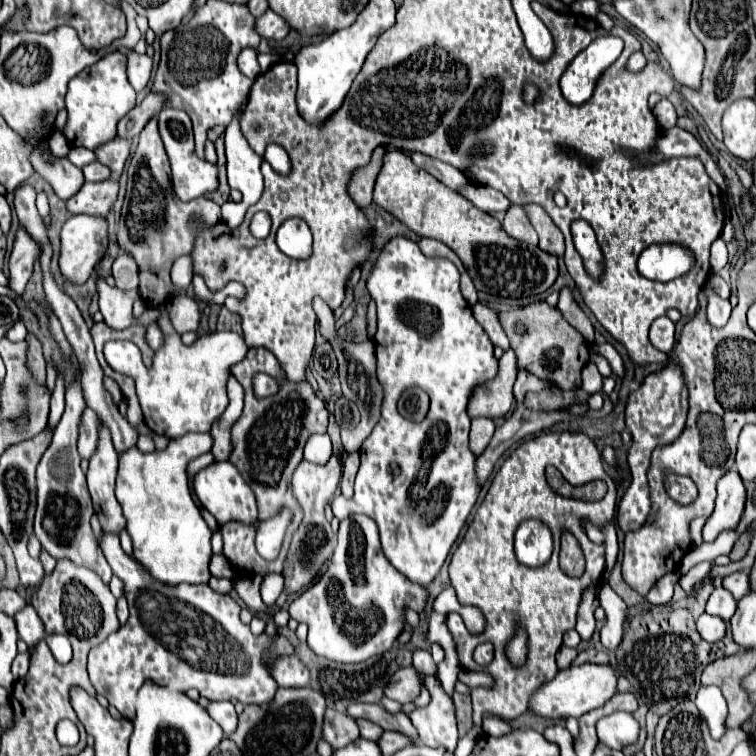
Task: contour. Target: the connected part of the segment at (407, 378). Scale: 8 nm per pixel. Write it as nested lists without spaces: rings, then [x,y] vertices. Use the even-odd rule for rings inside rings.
[[[393,238],[381,252],[367,288],[377,302],[377,372],[385,398],[381,420],[360,449],[355,494],[353,498],[335,495],[333,516],[337,520],[343,520],[349,514],[365,514],[373,518],[379,526],[381,546],[387,560],[411,582],[427,586],[439,574],[481,490],[475,472],[477,456],[469,448],[471,418],[467,414],[467,404],[477,386],[497,376],[499,360],[493,356],[493,342],[487,332],[477,324],[471,306],[467,308],[467,300],[459,290],[459,270],[449,258],[425,256],[417,242]],[[411,386],[419,386],[431,398],[431,408],[421,422],[403,418],[397,412],[397,400],[403,390]]]

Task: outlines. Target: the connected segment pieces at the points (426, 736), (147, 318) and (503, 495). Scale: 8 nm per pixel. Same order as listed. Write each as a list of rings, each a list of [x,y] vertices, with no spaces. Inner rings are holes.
[[[427,676],[423,680],[423,686],[427,686],[431,692],[429,708],[417,708],[415,712],[409,714],[409,718],[425,746],[429,748],[443,746],[447,752],[453,754],[459,740],[453,700],[443,692],[435,676]]]
[[[105,280],[97,282],[97,290],[99,290],[99,310],[105,318],[105,322],[109,326],[113,326],[115,330],[132,325],[148,326],[151,323],[156,323],[160,317],[158,309],[150,307],[146,309],[141,318],[133,318],[131,306],[133,306],[135,298],[139,296],[137,290],[121,292],[119,288],[107,286]]]
[[[549,432],[549,436],[527,440],[517,450],[513,450],[513,454],[503,462],[501,470],[495,474],[485,500],[477,508],[475,518],[467,528],[461,544],[453,552],[449,564],[449,578],[453,588],[457,590],[459,604],[479,606],[487,618],[485,632],[479,636],[471,636],[467,630],[461,630],[459,614],[447,616],[447,626],[457,642],[461,666],[465,670],[479,670],[479,664],[473,660],[473,650],[483,642],[491,642],[495,646],[493,662],[481,668],[483,672],[487,670],[495,678],[493,690],[471,690],[475,726],[479,726],[479,720],[485,712],[505,720],[521,716],[527,710],[529,694],[533,694],[533,690],[541,686],[541,682],[547,682],[549,678],[553,678],[553,674],[557,674],[559,668],[555,664],[555,654],[563,644],[563,634],[575,628],[575,612],[581,592],[589,586],[589,582],[595,582],[599,578],[601,566],[605,564],[603,546],[593,544],[583,530],[577,530],[577,518],[587,516],[593,522],[603,524],[605,520],[615,516],[615,502],[615,482],[605,472],[601,452],[593,444],[593,440],[583,432]],[[549,464],[555,464],[555,468],[565,474],[571,484],[585,484],[591,480],[607,482],[607,496],[599,502],[585,502],[555,494],[545,480],[545,466]],[[529,518],[537,518],[549,524],[549,528],[553,530],[555,550],[551,560],[543,568],[523,568],[513,552],[513,534],[517,526]],[[563,530],[569,530],[583,548],[587,568],[581,578],[569,578],[559,568],[557,556]],[[515,620],[519,620],[529,632],[529,662],[521,668],[521,672],[515,672],[503,656],[503,646],[509,640],[511,626]]]

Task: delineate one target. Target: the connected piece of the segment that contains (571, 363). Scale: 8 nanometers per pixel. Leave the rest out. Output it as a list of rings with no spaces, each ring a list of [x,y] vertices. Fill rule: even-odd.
[[[539,300],[521,310],[501,312],[499,318],[511,340],[511,348],[517,354],[519,368],[527,368],[539,378],[551,380],[561,390],[581,386],[581,370],[589,362],[589,345],[583,340],[583,334],[577,328],[573,328],[557,308],[549,306],[545,300]],[[519,324],[525,328],[521,334],[517,332]]]

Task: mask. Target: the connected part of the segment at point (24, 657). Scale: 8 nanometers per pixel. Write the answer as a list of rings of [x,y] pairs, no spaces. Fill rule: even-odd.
[[[29,652],[18,653],[12,662],[11,672],[15,678],[23,678],[29,668]]]

